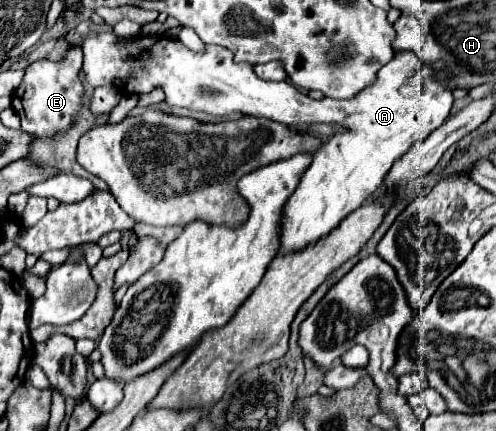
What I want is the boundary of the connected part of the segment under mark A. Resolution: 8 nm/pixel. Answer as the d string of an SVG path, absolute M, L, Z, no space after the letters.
M100 30L96 34L90 34L82 44L84 50L84 66L82 72L86 76L86 82L94 86L104 86L112 84L124 94L144 94L150 92L156 86L162 86L166 94L166 102L172 106L184 106L190 110L204 110L208 114L218 114L226 116L232 112L240 114L250 114L250 116L260 116L260 118L270 118L280 124L320 124L320 122L338 122L342 124L348 134L338 134L332 140L322 146L320 156L312 158L310 168L300 178L298 188L294 194L286 200L282 208L282 220L280 220L280 248L276 256L306 250L306 246L312 246L318 242L318 238L330 234L350 212L354 212L362 202L366 202L368 196L372 196L378 186L382 184L382 178L388 174L392 164L404 156L410 146L418 140L426 140L450 114L452 108L452 90L446 88L444 82L438 82L434 76L434 64L426 66L420 60L416 60L414 54L404 52L396 54L392 62L380 68L378 80L374 86L362 90L358 96L348 98L348 100L334 100L334 98L322 98L322 100L312 100L310 96L302 94L296 86L290 82L266 82L258 78L252 70L250 64L234 62L232 52L222 48L222 46L208 46L204 52L194 54L188 48L184 48L176 38L166 38L166 36L140 36L130 40L126 46L118 46L118 36L112 30Z

